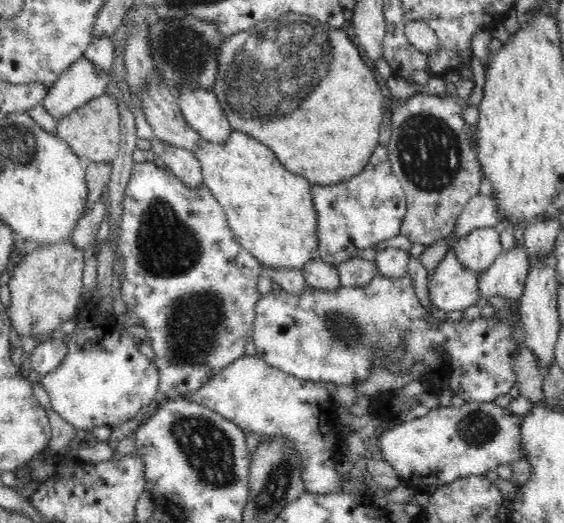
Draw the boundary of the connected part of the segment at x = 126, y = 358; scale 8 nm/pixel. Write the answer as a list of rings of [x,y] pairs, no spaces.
[[[95,288],[91,295],[88,295],[85,301],[82,301],[79,305],[79,308],[76,310],[76,313],[73,316],[74,322],[77,324],[77,329],[73,334],[64,337],[64,342],[67,345],[67,353],[62,360],[62,364],[59,364],[52,372],[45,374],[42,376],[41,384],[46,389],[46,392],[49,394],[49,399],[51,402],[51,408],[54,409],[68,424],[72,424],[74,428],[78,430],[90,430],[98,428],[98,426],[102,425],[110,425],[111,427],[117,427],[124,422],[128,422],[128,420],[132,420],[144,406],[154,406],[157,402],[160,401],[159,398],[159,372],[155,367],[155,364],[152,360],[148,359],[146,355],[142,354],[138,350],[140,344],[136,344],[130,337],[126,337],[122,331],[122,327],[118,325],[114,311],[106,312],[106,314],[101,314],[97,309],[97,292],[95,292]]]

